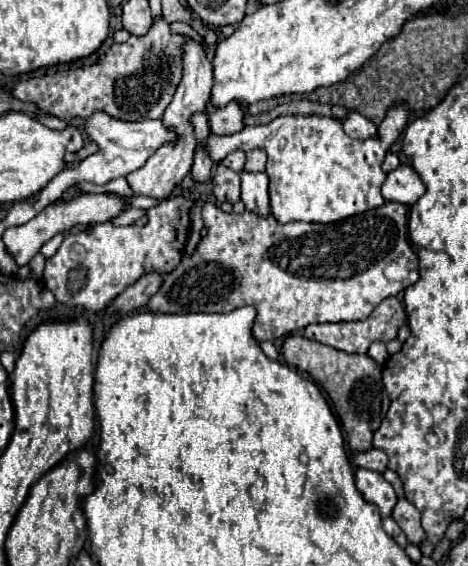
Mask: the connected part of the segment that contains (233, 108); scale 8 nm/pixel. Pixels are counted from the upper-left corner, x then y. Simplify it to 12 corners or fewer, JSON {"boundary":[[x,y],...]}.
{"boundary":[[239,103],[209,115],[213,135],[231,135],[243,127]]}

